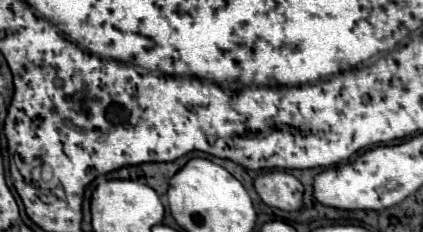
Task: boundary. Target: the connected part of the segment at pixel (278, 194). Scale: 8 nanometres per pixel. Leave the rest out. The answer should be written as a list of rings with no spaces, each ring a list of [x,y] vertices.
[[[273,170],[260,175],[254,182],[256,192],[260,194],[266,206],[278,210],[300,210],[304,198],[304,186],[296,176],[286,170]]]

